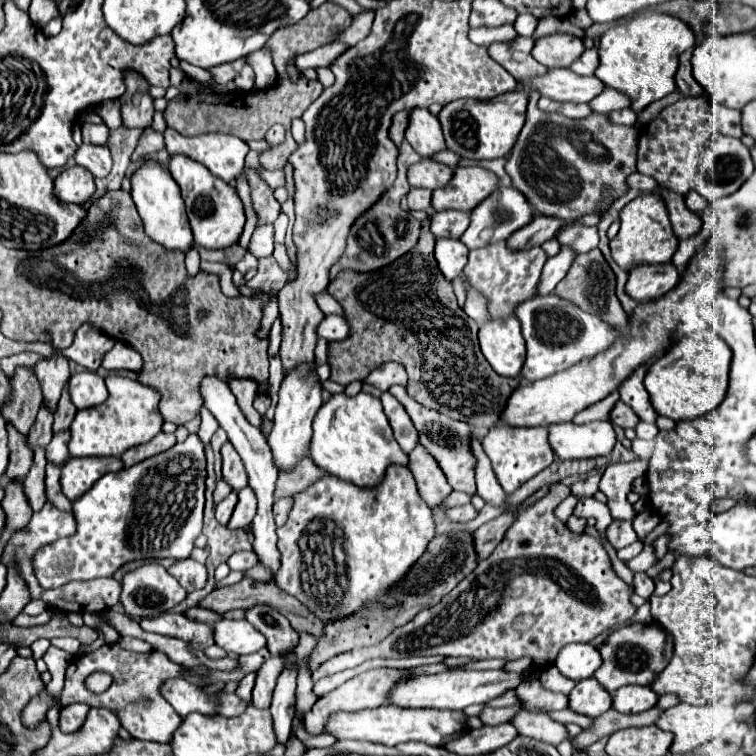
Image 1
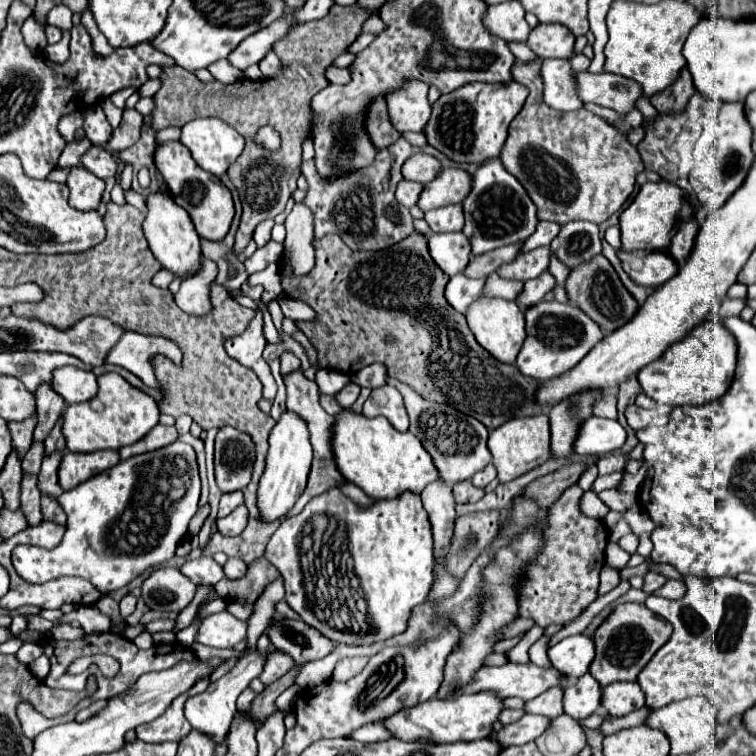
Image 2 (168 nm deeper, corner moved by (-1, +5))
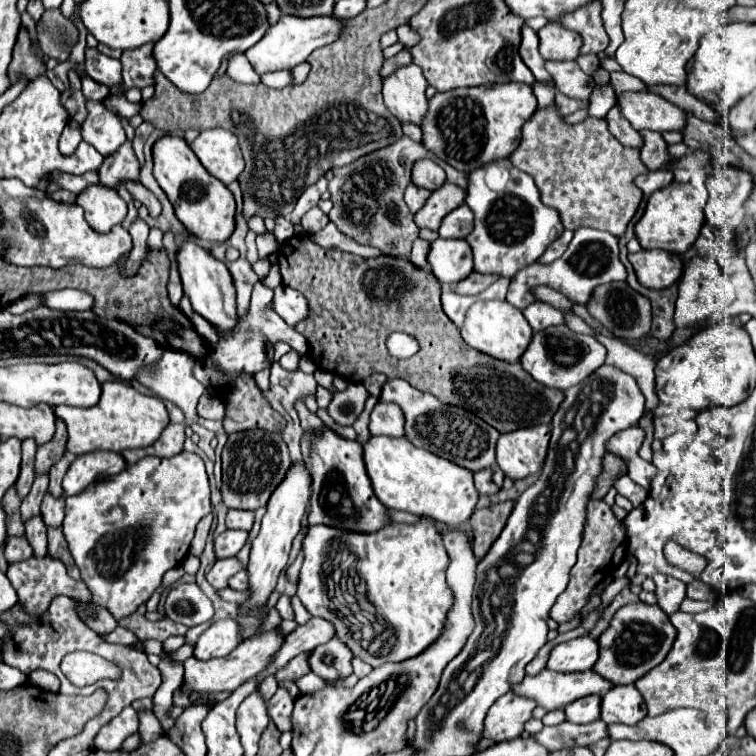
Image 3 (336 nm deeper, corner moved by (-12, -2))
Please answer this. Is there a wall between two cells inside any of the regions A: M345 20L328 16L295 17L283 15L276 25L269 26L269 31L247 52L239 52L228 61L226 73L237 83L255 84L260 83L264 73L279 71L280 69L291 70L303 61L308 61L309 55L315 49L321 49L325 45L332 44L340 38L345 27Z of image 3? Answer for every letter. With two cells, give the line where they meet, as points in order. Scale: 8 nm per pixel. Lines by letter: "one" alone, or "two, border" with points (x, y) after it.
A: two, border (245, 52), (245, 56), (251, 66), (261, 75)

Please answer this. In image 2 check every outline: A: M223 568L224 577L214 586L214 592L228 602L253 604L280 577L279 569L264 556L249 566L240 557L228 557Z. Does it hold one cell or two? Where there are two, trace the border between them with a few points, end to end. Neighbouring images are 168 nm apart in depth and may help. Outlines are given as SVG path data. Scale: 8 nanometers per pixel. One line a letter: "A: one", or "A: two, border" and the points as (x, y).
A: two, border (248, 566), (244, 574), (238, 578), (224, 577)

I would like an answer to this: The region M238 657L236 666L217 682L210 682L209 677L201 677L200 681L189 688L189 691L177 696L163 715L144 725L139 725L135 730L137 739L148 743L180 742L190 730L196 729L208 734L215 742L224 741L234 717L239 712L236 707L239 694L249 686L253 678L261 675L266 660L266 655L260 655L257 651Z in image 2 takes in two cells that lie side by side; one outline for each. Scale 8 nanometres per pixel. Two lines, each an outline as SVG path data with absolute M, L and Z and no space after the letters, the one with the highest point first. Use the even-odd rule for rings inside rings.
M257 651L244 657L238 657L239 661L232 670L217 682L210 682L209 687L204 692L189 697L184 704L184 716L189 721L192 729L208 734L215 742L221 742L226 739L231 723L239 712L236 707L239 694L249 686L253 678L261 675L266 660L266 655L260 655Z
M201 677L200 681L189 688L189 691L177 696L163 715L144 725L139 725L135 730L137 739L148 743L180 742L192 730L192 726L184 716L185 701L193 695L204 692L209 687L209 680L209 677Z

